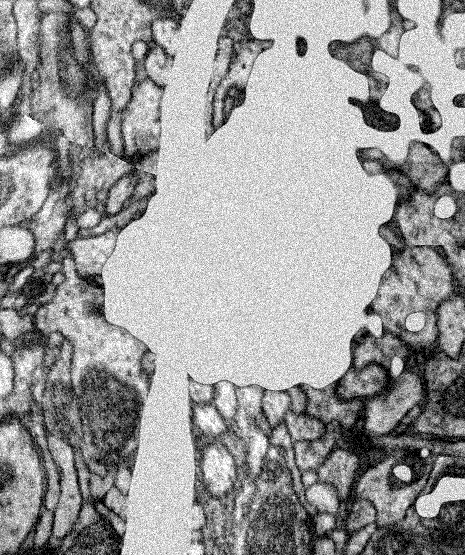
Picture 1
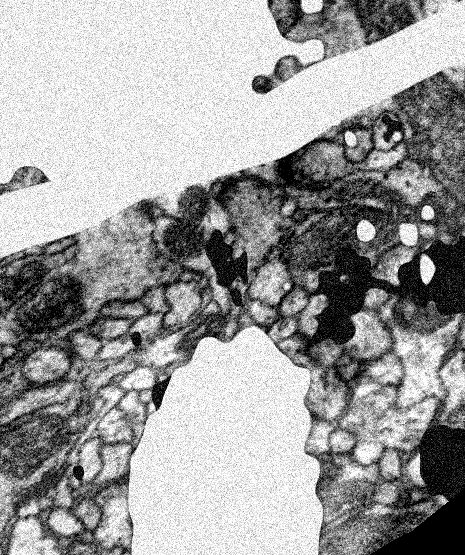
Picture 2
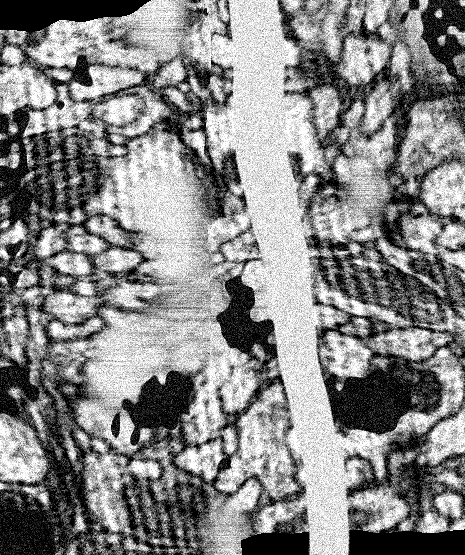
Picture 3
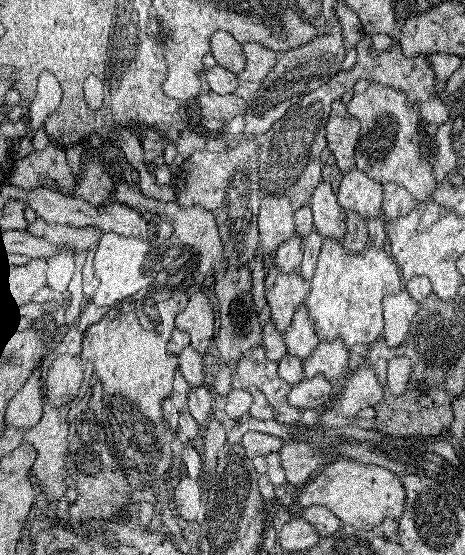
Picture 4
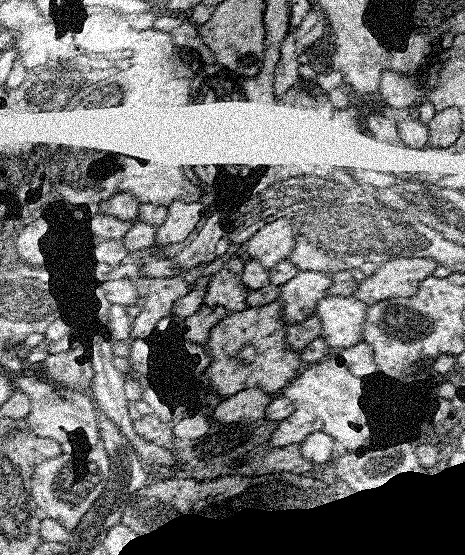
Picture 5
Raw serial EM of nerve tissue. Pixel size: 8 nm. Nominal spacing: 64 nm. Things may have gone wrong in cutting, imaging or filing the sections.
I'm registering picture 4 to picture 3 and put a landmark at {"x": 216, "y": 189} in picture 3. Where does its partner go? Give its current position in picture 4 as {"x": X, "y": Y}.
{"x": 169, "y": 257}

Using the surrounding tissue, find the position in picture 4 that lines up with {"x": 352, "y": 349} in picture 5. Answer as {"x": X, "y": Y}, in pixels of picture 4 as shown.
{"x": 385, "y": 203}

